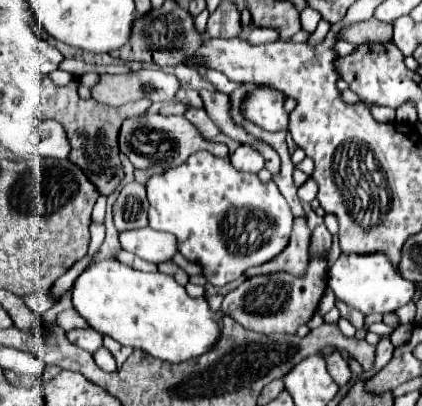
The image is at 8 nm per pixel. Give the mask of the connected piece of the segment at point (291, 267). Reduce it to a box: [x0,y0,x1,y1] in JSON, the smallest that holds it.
[245,219,309,277]

